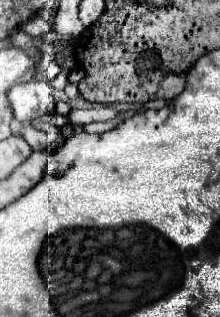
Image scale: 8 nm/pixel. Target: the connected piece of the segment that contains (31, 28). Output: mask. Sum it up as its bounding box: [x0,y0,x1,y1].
[21,17,51,39]

